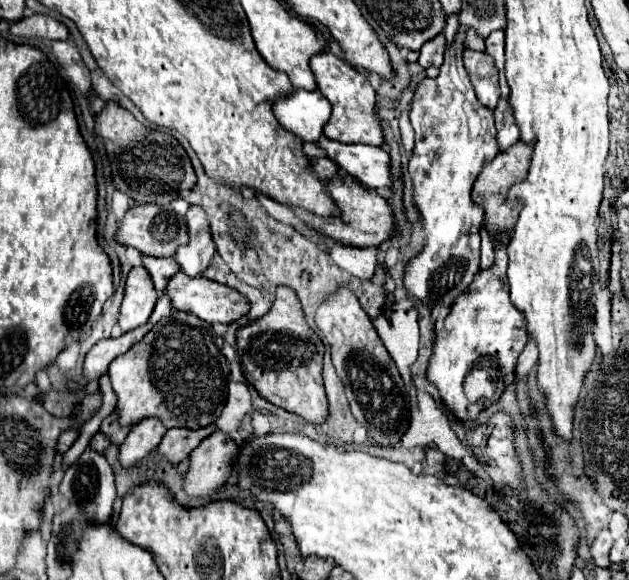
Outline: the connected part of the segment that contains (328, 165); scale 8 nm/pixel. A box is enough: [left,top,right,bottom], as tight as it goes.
[312,158,340,180]

